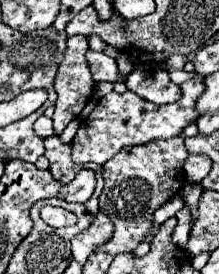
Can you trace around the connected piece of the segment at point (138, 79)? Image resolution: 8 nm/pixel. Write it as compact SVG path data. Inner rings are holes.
M163 68L145 70L145 72L135 70L129 74L125 84L129 90L133 90L135 94L153 104L171 104L183 96L181 88L175 82L171 82L169 72Z

